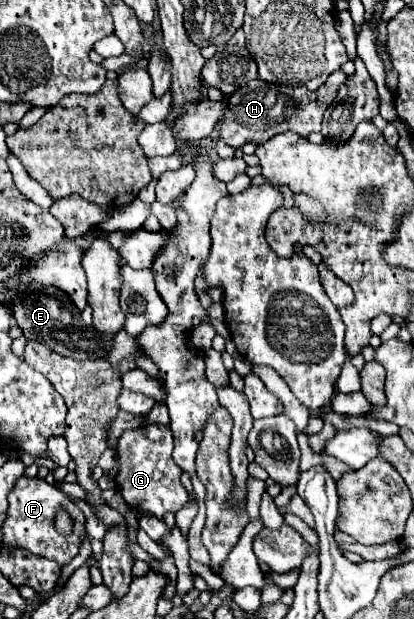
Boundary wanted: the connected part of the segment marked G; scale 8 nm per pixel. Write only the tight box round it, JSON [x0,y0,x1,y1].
[116,424,188,520]

